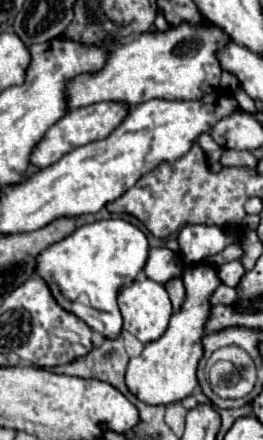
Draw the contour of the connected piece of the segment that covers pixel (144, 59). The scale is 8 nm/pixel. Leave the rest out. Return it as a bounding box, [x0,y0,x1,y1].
[68,20,230,108]

